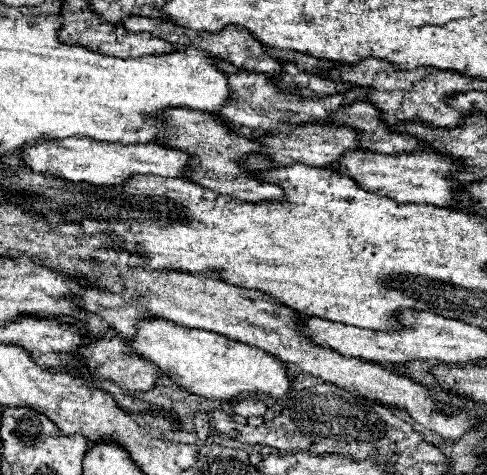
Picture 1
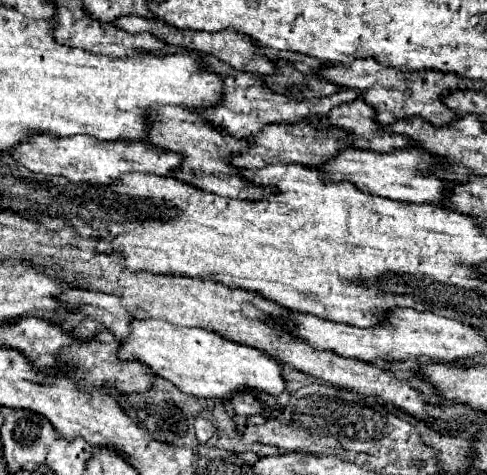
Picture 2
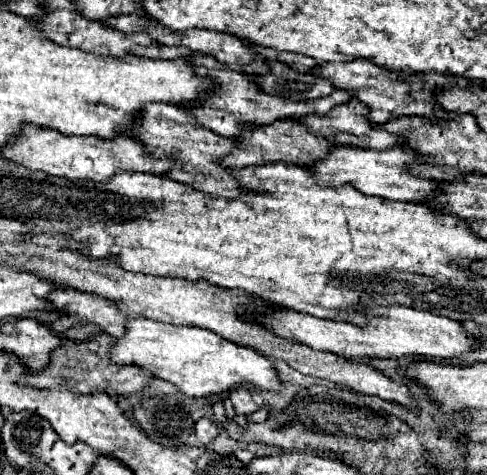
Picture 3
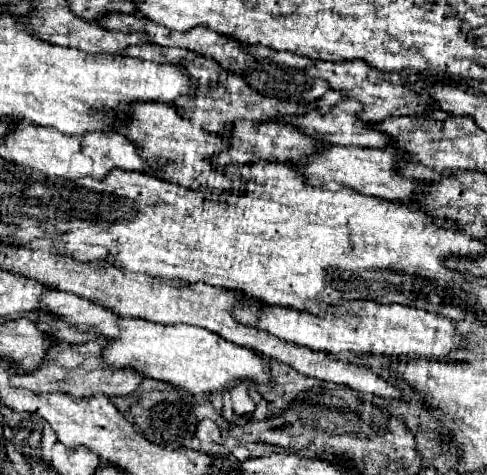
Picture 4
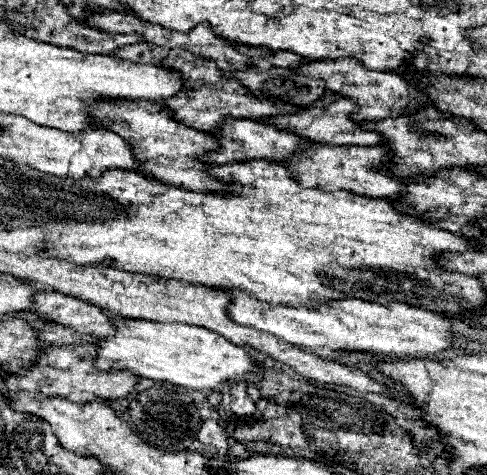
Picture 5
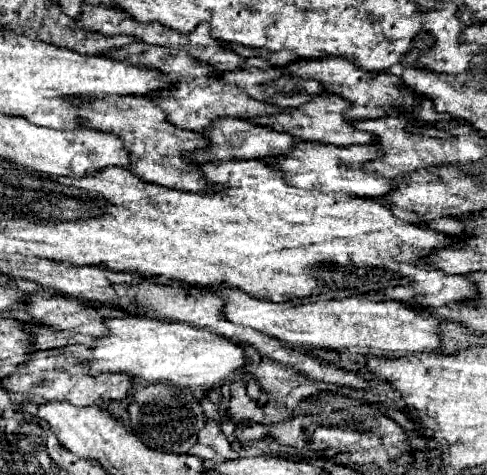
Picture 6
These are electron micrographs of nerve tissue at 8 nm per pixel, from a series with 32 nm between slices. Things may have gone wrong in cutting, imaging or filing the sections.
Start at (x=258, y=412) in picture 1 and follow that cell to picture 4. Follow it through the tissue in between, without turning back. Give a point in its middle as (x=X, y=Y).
(x=243, y=406)

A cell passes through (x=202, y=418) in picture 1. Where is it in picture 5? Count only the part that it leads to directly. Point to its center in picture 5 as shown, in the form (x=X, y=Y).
(x=211, y=434)

